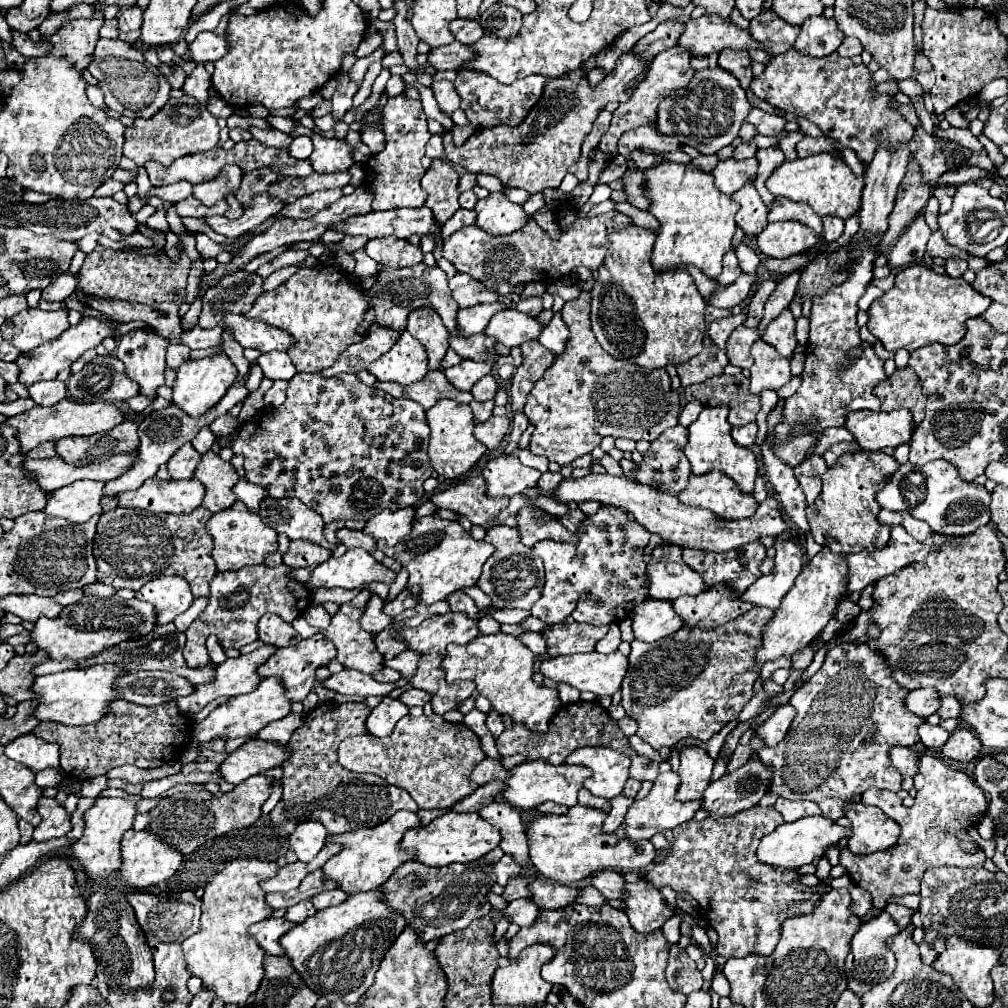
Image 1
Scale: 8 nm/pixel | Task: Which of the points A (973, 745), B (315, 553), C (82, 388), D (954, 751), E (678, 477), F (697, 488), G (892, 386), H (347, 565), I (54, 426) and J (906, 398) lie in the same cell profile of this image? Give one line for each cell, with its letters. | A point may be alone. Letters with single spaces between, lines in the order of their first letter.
A D
B
C
E
F
G J
H
I

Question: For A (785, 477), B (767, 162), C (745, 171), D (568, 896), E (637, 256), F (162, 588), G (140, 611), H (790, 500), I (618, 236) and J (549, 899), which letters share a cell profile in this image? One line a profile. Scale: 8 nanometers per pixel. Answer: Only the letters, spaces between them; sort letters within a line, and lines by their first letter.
A H
B
C
D J
E I
F
G

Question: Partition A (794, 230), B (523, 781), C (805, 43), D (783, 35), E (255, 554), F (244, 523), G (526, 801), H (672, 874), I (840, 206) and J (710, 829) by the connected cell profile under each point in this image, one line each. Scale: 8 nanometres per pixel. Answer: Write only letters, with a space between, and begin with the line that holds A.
A
B G
C
D
E F
H J
I

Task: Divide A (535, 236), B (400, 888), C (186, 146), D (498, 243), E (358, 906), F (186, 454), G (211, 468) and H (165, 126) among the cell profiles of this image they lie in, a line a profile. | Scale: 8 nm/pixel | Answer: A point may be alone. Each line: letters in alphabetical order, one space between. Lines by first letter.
A D
B
C H
E
F
G

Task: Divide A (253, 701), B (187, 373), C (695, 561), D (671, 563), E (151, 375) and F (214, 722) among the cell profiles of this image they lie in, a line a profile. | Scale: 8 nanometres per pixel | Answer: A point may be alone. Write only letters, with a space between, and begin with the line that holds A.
A F
B
C
D
E

